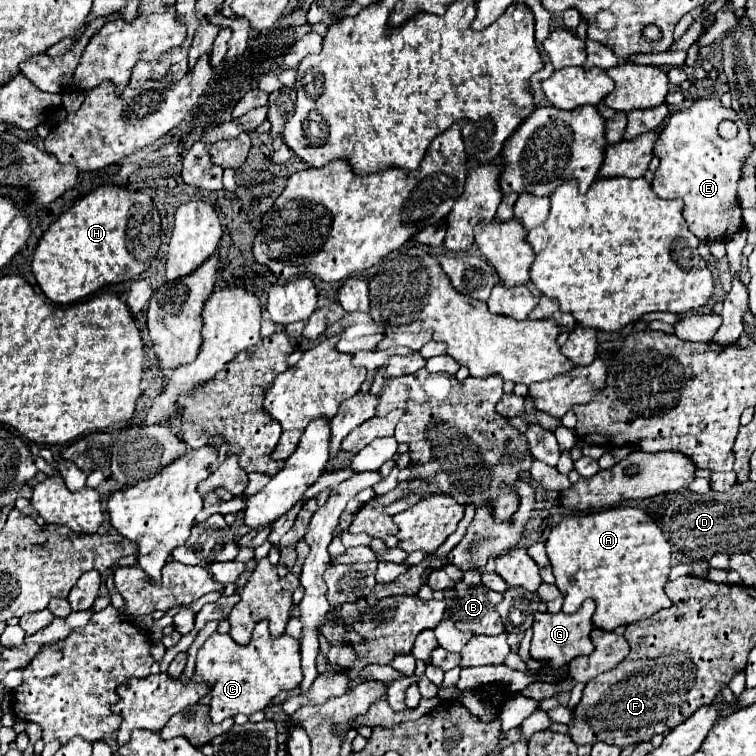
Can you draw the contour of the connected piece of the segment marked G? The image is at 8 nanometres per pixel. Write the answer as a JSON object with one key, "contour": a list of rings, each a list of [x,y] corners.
{"contour":[[[584,600],[584,606],[578,608],[574,614],[548,614],[548,612],[536,612],[534,624],[532,624],[532,646],[530,656],[538,662],[546,662],[550,668],[558,670],[566,664],[570,664],[576,656],[588,656],[594,650],[594,644],[590,642],[592,632],[592,614],[596,604],[592,600]]]}

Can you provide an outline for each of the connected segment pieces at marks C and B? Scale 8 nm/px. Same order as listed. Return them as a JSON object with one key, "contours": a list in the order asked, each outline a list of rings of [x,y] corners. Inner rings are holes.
{"contours":[[[[268,620],[256,624],[252,642],[248,646],[236,644],[230,634],[216,632],[198,650],[192,680],[206,682],[210,686],[210,720],[214,724],[220,724],[224,718],[232,718],[236,714],[250,716],[258,710],[264,710],[278,692],[294,690],[296,686],[300,686],[300,644],[288,634],[282,634],[280,638],[270,638]]],[[[464,582],[454,586],[450,620],[456,622],[456,628],[462,632],[476,634],[500,634],[504,624],[496,612],[496,604],[502,602],[502,594],[478,584],[468,586]]]]}

